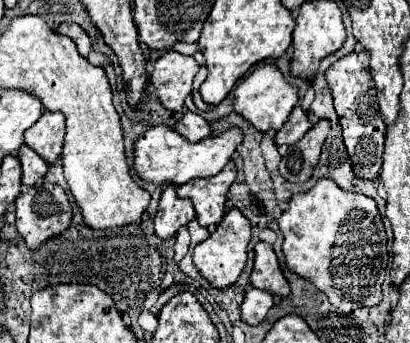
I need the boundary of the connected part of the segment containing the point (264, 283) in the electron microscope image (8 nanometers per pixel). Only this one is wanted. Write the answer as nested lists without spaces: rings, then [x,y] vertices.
[[[260,241],[260,243],[256,243],[254,251],[256,251],[256,259],[254,259],[254,269],[250,273],[252,287],[264,289],[272,295],[282,295],[282,297],[290,295],[288,281],[284,279],[284,275],[280,271],[272,245]]]

